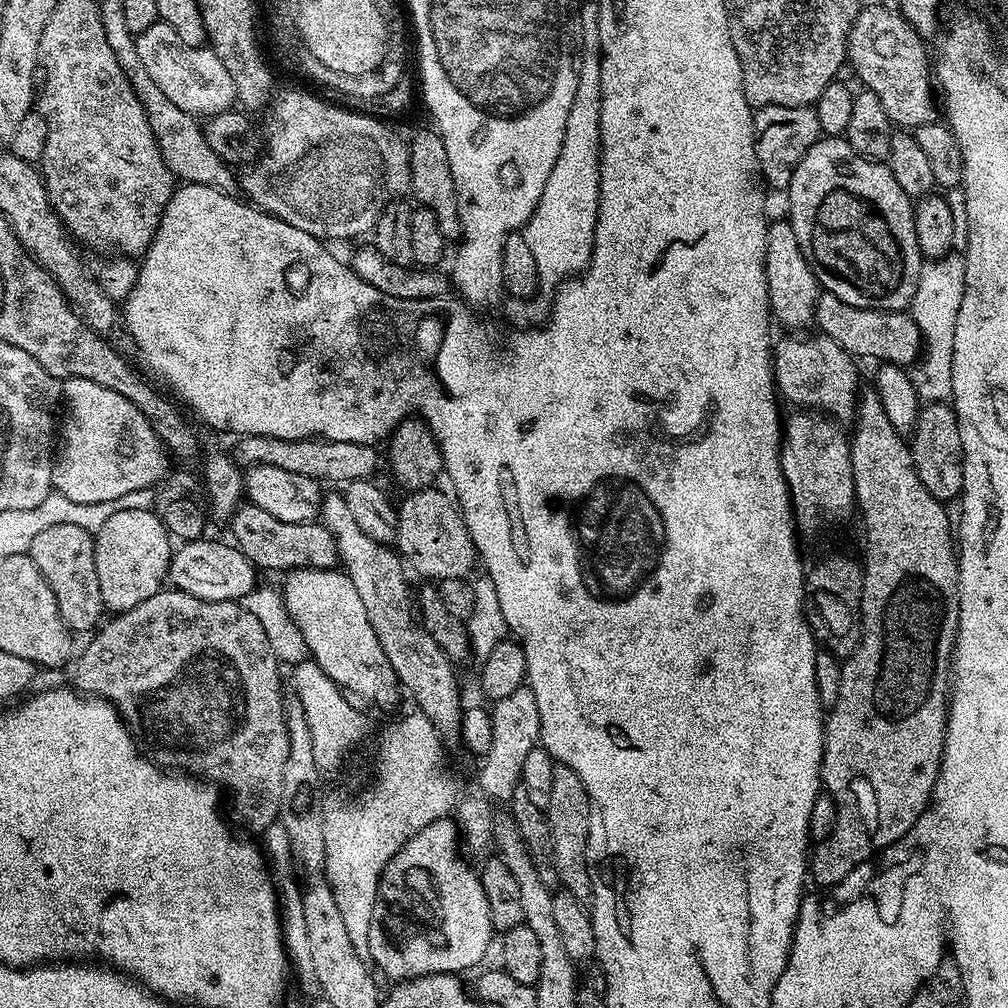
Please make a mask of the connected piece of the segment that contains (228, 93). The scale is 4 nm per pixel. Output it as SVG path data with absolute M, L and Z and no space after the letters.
M158 22L150 26L150 30L139 33L136 36L136 49L138 58L142 58L142 66L146 66L146 74L154 78L158 90L162 90L162 94L166 94L166 98L170 98L170 102L174 102L178 110L186 110L197 118L207 118L219 112L229 111L237 103L234 78L230 78L230 73L227 72L226 66L222 66L218 54L214 54L208 46L195 48L189 44L183 44L178 34L168 24Z

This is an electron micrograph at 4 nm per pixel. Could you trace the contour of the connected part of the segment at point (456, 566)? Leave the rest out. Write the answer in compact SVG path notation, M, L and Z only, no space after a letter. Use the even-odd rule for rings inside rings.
M430 487L421 492L408 492L405 500L398 504L395 547L413 573L429 576L433 582L458 580L467 577L475 564L477 567L476 547L453 497L436 491Z

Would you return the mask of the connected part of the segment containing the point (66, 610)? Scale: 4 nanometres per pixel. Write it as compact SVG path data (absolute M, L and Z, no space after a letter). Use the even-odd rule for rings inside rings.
M59 524L37 534L27 550L27 555L31 556L34 566L38 566L42 578L46 578L50 590L54 590L58 614L62 614L62 622L73 634L91 633L101 623L100 615L106 612L102 588L98 586L98 569L94 566L95 545L93 533L82 526Z

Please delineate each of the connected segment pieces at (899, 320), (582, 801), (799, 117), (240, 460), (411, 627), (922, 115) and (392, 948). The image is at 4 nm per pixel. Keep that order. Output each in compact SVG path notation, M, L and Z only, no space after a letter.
M821 291L816 303L815 327L823 335L830 337L842 350L846 350L854 358L869 356L875 362L915 365L921 355L922 345L918 326L914 318L904 310L883 312L881 308L859 308L850 306L850 302L842 302L834 294Z
M558 763L554 766L554 787L550 793L550 806L546 811L552 839L550 853L552 852L552 864L556 867L556 876L560 879L559 887L574 894L578 902L587 905L592 898L592 879L586 858L590 830L590 798L586 794L586 786L582 786L582 778L578 778L578 774L570 770L570 766Z
M766 106L755 113L754 127L756 129L756 157L760 163L760 173L764 175L767 187L769 189L787 189L790 178L794 174L798 162L806 154L806 150L810 150L810 146L814 146L814 142L821 139L822 133L815 107Z
M246 436L235 441L234 459L241 466L278 466L278 470L290 470L293 474L306 474L306 478L314 478L321 482L333 480L343 485L354 480L367 480L375 477L376 451L371 444L355 444L354 442L338 442L337 440L283 440L269 436Z
M339 491L323 497L319 519L324 528L330 530L342 571L348 575L350 582L354 582L354 590L358 590L358 599L366 610L366 618L370 618L370 626L374 626L374 634L378 634L378 642L382 642L382 650L386 650L390 666L394 666L394 674L407 691L408 688L412 691L416 699L415 707L426 714L430 722L434 722L434 730L438 730L445 741L459 737L462 707L460 684L452 669L455 667L438 642L430 638L414 611L414 596L408 593L409 573L405 561L389 545L374 542L370 534L362 531L362 526L354 522Z
M865 3L860 12L856 15L856 20L852 23L852 29L848 35L848 54L850 68L856 71L856 76L861 80L863 87L869 92L878 94L878 102L886 110L886 114L891 118L893 125L901 129L916 129L923 124L931 124L938 116L938 100L932 97L934 92L934 72L930 67L930 52L924 49L925 37L920 36L912 25L908 23L900 11L895 7L887 8L884 4Z
M455 819L435 820L406 841L384 868L374 902L374 914L370 918L366 949L370 960L372 955L371 963L378 972L380 967L381 977L389 976L389 981L403 982L439 972L464 974L467 968L483 962L494 937L490 902L486 902L486 890L482 890L477 869L460 860L460 848L456 845L459 840L461 843L462 832Z

